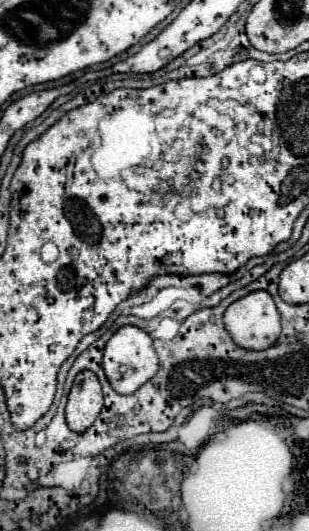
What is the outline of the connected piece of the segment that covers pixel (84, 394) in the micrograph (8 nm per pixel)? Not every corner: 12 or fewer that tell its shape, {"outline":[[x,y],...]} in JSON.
{"outline":[[91,371],[75,377],[65,419],[83,433],[103,409],[103,393]]}

